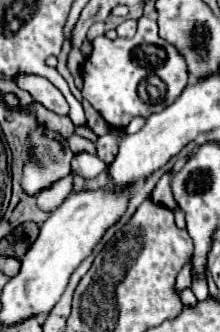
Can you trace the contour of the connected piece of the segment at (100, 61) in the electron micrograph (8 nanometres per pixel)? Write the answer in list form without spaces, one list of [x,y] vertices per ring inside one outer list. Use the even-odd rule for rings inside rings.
[[[146,17],[138,19],[138,33],[134,39],[118,37],[112,41],[102,35],[92,41],[92,47],[94,49],[92,49],[90,57],[86,59],[84,71],[82,71],[82,79],[84,79],[82,97],[88,99],[92,103],[92,107],[96,111],[100,111],[100,115],[106,119],[106,123],[116,129],[126,127],[136,115],[148,117],[156,111],[162,111],[186,87],[188,73],[184,67],[184,59],[180,59],[180,55],[176,55],[176,49],[172,45],[164,43],[164,39],[158,37],[158,25],[152,19],[146,19]],[[152,73],[156,73],[168,87],[168,93],[166,93],[162,105],[148,105],[148,103],[140,101],[138,93],[136,93],[138,83]]]

